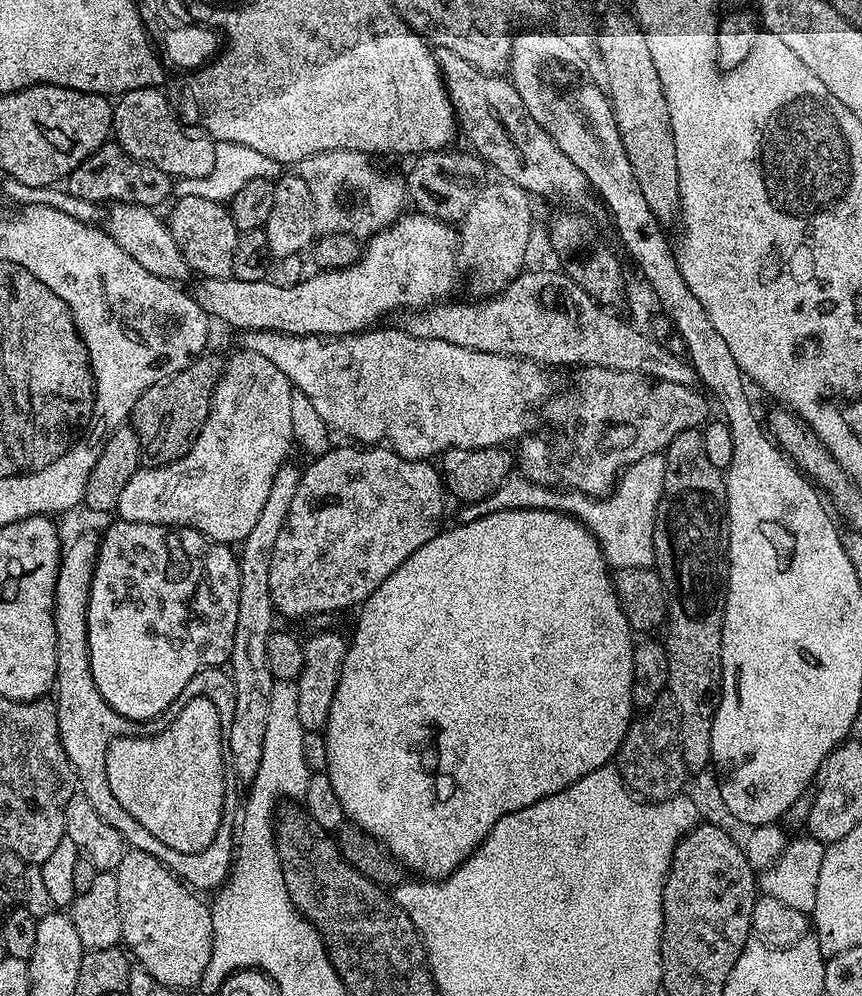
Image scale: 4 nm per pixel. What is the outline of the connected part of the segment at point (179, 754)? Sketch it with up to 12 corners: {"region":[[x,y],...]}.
{"region":[[194,698],[102,757],[118,806],[182,854],[222,822],[226,724]]}

